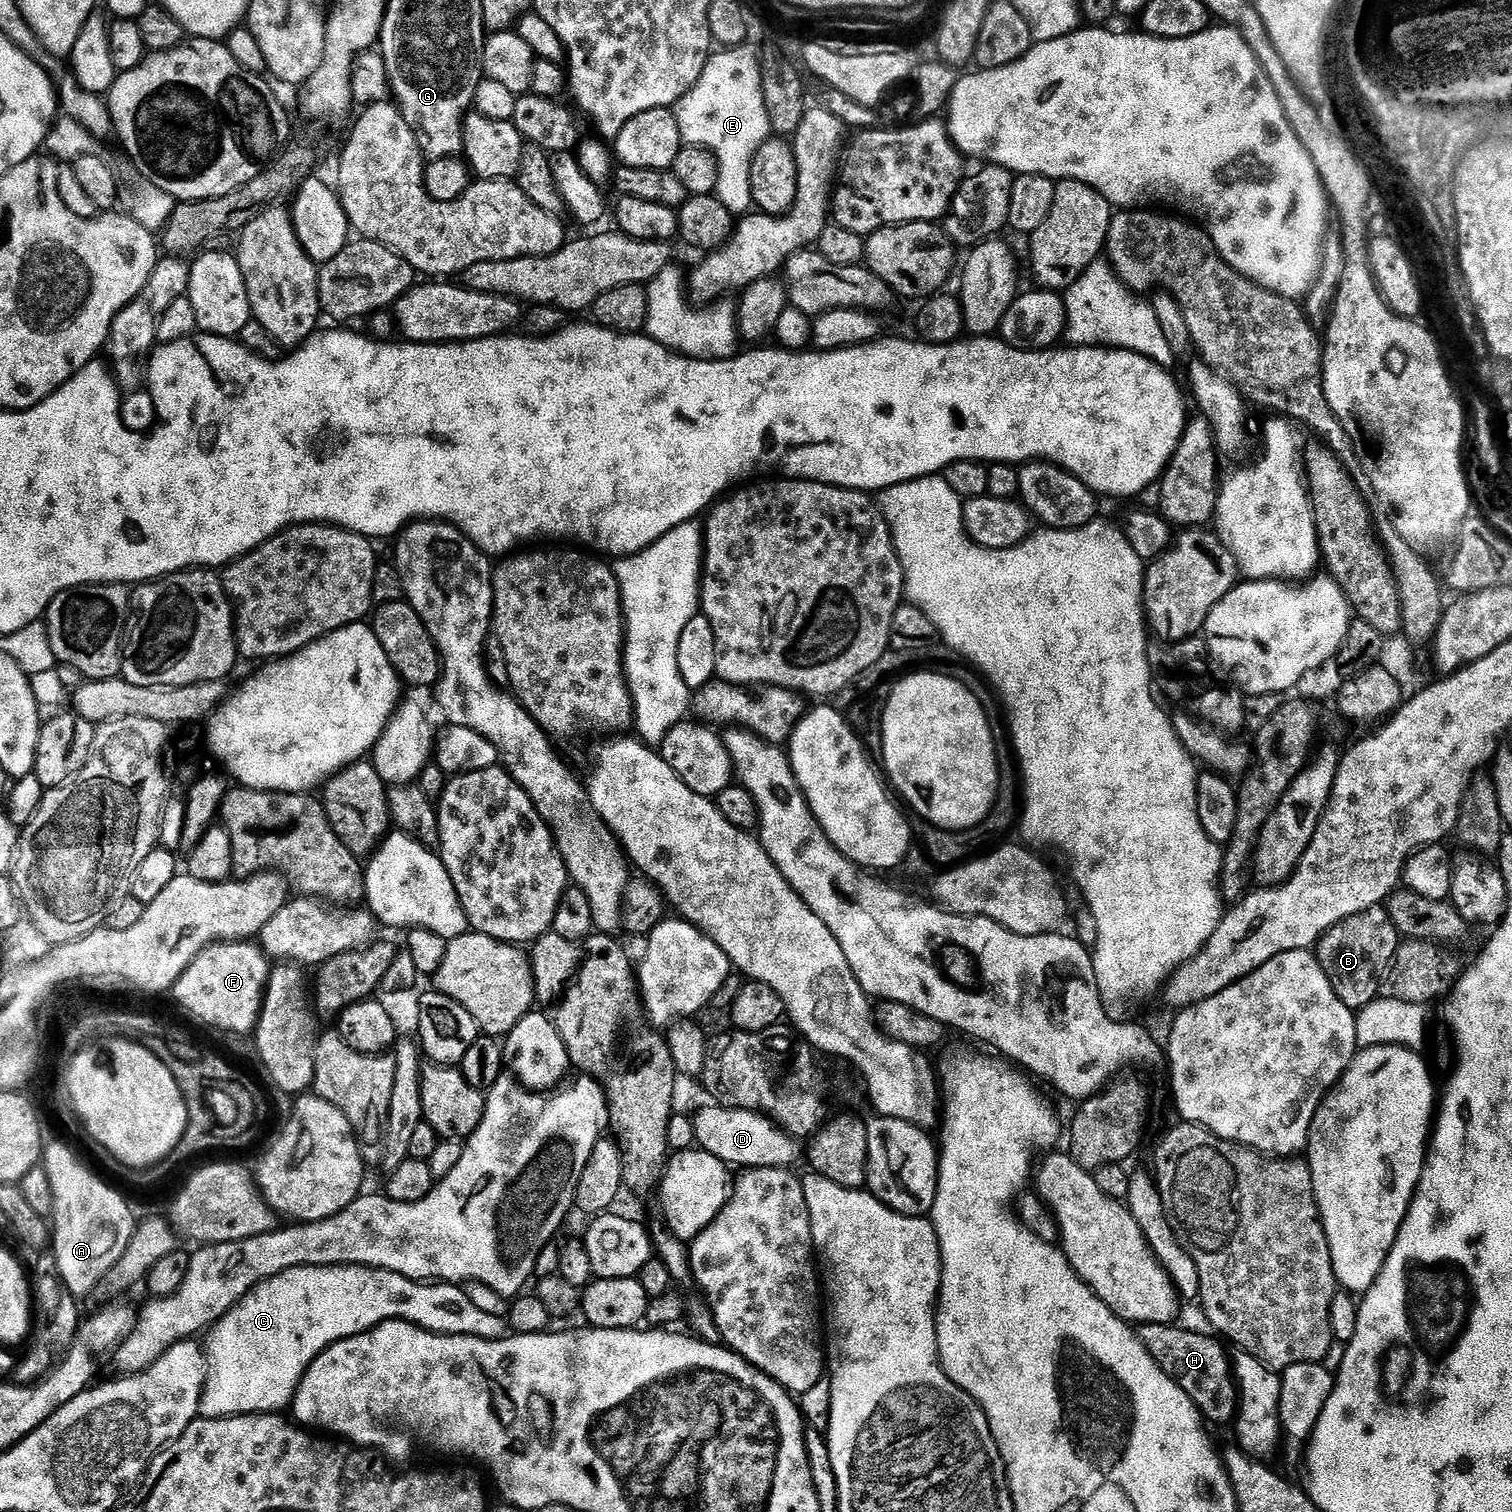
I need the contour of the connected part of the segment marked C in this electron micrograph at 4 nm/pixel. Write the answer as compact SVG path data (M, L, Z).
M349 1264L335 1268L323 1268L322 1266L291 1268L274 1278L263 1280L262 1283L256 1284L225 1316L212 1325L210 1331L207 1333L207 1336L209 1335L208 1344L206 1343L208 1381L204 1383L204 1395L202 1397L203 1415L207 1419L217 1420L223 1416L276 1414L281 1410L287 1409L296 1396L296 1388L300 1385L300 1379L304 1377L304 1372L327 1348L351 1336L361 1336L364 1332L369 1332L371 1328L377 1328L378 1325L383 1324L385 1320L408 1320L411 1324L417 1324L420 1328L426 1328L430 1332L443 1332L445 1336L477 1336L483 1340L503 1340L510 1332L508 1321L505 1317L486 1314L483 1310L478 1310L478 1306L474 1306L474 1302L470 1302L467 1291L455 1284L411 1280L397 1272L387 1272L384 1268L365 1268L359 1264Z

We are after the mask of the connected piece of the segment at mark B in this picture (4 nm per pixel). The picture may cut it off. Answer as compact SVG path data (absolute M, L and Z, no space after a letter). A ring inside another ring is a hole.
M1377 906L1335 924L1320 937L1314 951L1316 960L1330 980L1330 986L1334 988L1334 994L1338 994L1347 1008L1361 1010L1381 995L1388 969L1392 967L1392 960L1401 943L1402 937L1387 907Z

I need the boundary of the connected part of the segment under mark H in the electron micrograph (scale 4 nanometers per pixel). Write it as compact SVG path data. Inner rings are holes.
M1141 1324L1138 1337L1150 1358L1154 1358L1160 1369L1171 1376L1179 1388L1195 1402L1205 1421L1213 1420L1216 1424L1224 1424L1227 1420L1228 1423L1235 1421L1238 1397L1232 1378L1230 1356L1227 1351L1224 1353L1225 1345L1215 1335L1203 1336L1200 1332L1176 1327L1167 1324Z

